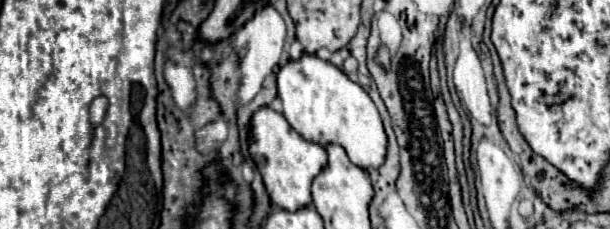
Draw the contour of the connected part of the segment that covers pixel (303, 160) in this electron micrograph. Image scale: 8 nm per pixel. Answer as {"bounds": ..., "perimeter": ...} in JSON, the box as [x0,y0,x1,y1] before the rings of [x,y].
{"bounds":[249,106,327,210],"perimeter":[[[269,106],[259,108],[253,112],[249,120],[249,154],[253,162],[259,168],[259,174],[263,178],[263,184],[269,192],[269,198],[275,206],[283,210],[295,210],[311,204],[311,180],[323,170],[323,164],[327,164],[325,148],[317,142],[305,140],[301,134],[297,134],[283,114],[275,112]]]}

